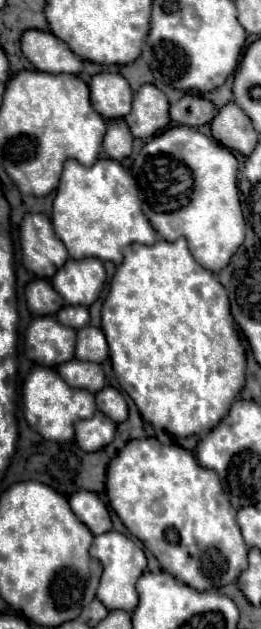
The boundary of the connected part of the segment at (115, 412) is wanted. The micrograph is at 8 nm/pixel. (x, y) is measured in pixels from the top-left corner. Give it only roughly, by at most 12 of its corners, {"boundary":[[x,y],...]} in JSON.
{"boundary":[[112,386],[96,394],[96,406],[116,424],[128,416],[124,396]]}

